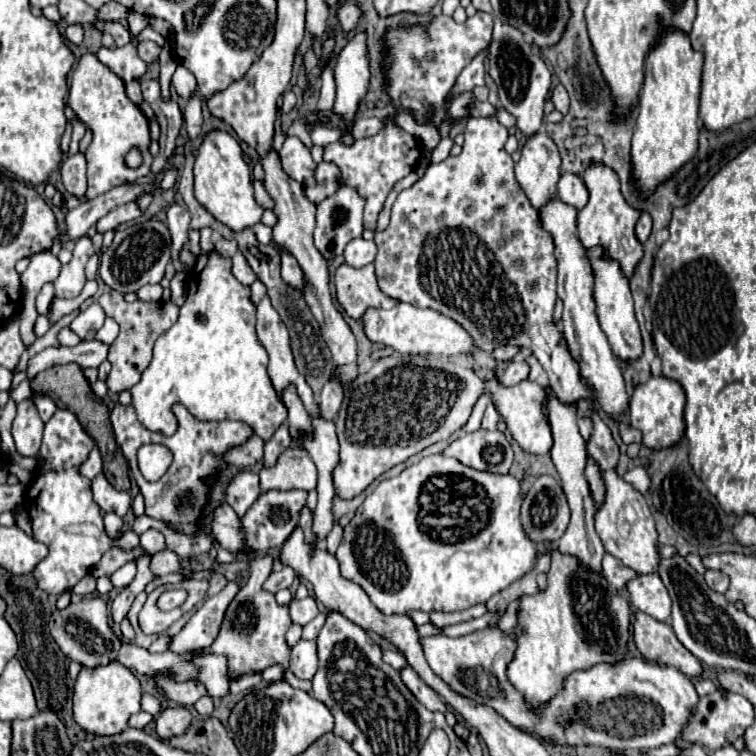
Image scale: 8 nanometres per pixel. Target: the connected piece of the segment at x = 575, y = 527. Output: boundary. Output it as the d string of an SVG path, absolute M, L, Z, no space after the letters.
M551 386L545 388L545 394L547 394L547 398L545 398L543 414L545 414L551 434L553 434L551 458L557 466L557 472L561 474L563 492L565 492L569 508L571 508L571 524L569 524L565 536L557 542L557 548L561 554L575 556L585 568L591 568L591 572L601 574L601 560L605 556L605 548L603 548L599 534L595 532L595 518L593 518L595 504L591 500L591 490L587 488L587 478L583 476L583 468L587 466L587 450L585 450L583 438L579 436L579 426L575 424L575 408L567 408L567 404L559 404L559 400L555 400L555 396L551 396Z

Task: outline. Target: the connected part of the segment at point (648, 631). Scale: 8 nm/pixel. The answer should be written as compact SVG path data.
M635 612L635 622L633 622L633 640L639 652L657 664L667 664L689 678L695 678L701 674L701 664L679 644L673 628L665 622L657 622L651 616L643 612Z

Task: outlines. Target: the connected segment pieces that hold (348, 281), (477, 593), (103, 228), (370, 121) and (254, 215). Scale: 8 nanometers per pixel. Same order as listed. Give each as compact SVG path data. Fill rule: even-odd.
M347 264L339 266L335 272L335 288L337 288L339 304L355 320L361 320L367 308L387 310L399 304L399 300L391 300L389 296L381 292L377 278L375 278L373 264L367 264L359 270Z
M431 454L405 468L399 476L379 482L345 528L343 542L335 556L341 574L357 582L371 602L387 616L405 614L409 610L465 610L479 602L487 602L535 568L539 550L521 528L519 506L521 482L515 476L479 472L445 454Z
M129 202L129 204L123 204L115 210L111 210L107 216L103 216L99 222L97 222L97 230L101 234L105 234L107 230L115 230L119 224L125 224L125 222L131 222L135 218L143 216L141 208L135 204L135 202Z
M375 116L371 118L357 118L353 128L351 128L351 136L355 138L365 138L365 136L373 136L379 132L379 128L383 128L383 122Z
M209 132L199 148L195 158L195 198L215 220L231 228L233 232L241 232L245 228L253 228L261 222L263 206L255 200L251 170L241 156L241 146L227 132Z

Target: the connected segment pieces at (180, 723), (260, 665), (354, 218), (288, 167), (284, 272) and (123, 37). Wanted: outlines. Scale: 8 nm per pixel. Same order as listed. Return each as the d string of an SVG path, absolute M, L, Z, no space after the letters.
M175 706L175 708L165 708L157 718L155 718L155 724L157 724L157 734L159 738L163 740L169 740L171 736L179 736L185 732L185 728L191 724L193 716L187 708L181 708L181 706Z
M249 552L247 556L249 556L249 566L251 566L249 580L237 592L233 602L229 604L225 618L223 618L223 624L219 628L219 636L215 638L211 648L207 648L207 652L189 652L189 656L205 656L205 654L225 656L227 658L227 676L231 680L245 676L245 674L263 672L265 668L269 668L273 664L283 666L287 670L289 668L287 660L291 654L291 648L285 640L285 632L291 626L289 610L287 610L287 606L279 606L275 602L273 592L263 590L265 580L273 572L273 556L269 556L265 552L259 552L259 554Z
M341 184L339 190L325 198L319 206L317 206L317 228L315 228L315 248L321 252L323 258L335 258L341 256L345 246L355 240L361 238L363 234L363 196L359 196L359 192L355 192L355 188L347 188L347 184Z
M287 136L281 152L279 152L279 162L281 168L287 176L297 180L301 186L311 186L315 184L315 168L317 164L313 162L309 150L301 144L299 138Z
M281 252L281 276L289 286L303 290L303 272L297 266L297 260L285 252Z
M97 22L97 28L101 32L109 32L115 38L115 46L125 46L125 44L131 42L129 30L123 24L119 24L119 22L103 22L103 24Z

